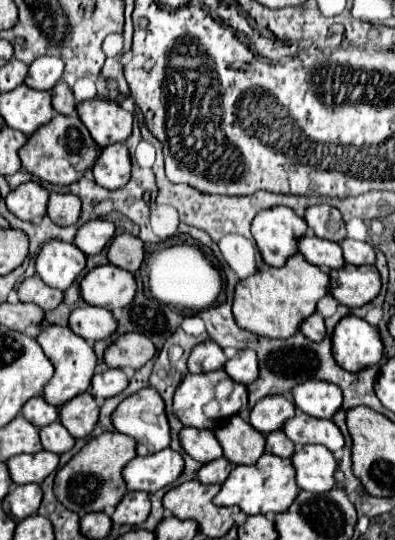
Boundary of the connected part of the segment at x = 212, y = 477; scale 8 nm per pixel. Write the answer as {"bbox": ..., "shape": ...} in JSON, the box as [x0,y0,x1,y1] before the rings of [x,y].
{"bbox":[197,458,233,484],"shape":[[[217,458],[205,466],[201,466],[197,478],[203,484],[223,484],[223,480],[229,476],[233,464],[227,458]]]}

